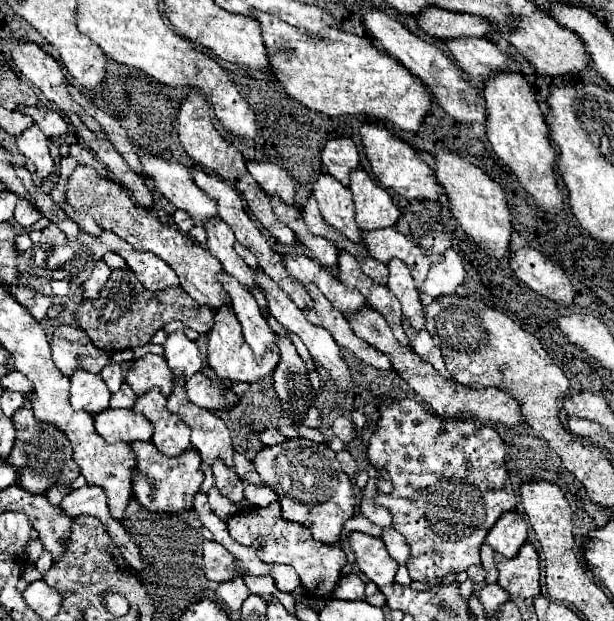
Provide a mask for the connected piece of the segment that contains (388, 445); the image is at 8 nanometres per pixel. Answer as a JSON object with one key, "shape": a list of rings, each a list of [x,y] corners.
{"shape":[[[403,399],[403,401],[397,401],[393,405],[389,405],[383,413],[381,413],[381,419],[379,419],[379,431],[375,433],[375,437],[371,439],[371,447],[381,447],[381,455],[383,455],[383,467],[387,469],[393,485],[395,485],[395,491],[391,497],[379,497],[377,503],[387,507],[393,515],[393,527],[397,531],[401,531],[411,547],[411,557],[407,561],[407,569],[409,569],[409,575],[413,581],[421,581],[421,583],[427,583],[427,581],[433,581],[433,579],[443,579],[447,573],[455,571],[455,573],[461,573],[461,571],[467,571],[467,567],[471,565],[479,565],[479,547],[483,545],[485,541],[485,535],[487,531],[493,527],[493,523],[505,513],[505,511],[511,511],[515,509],[517,505],[517,495],[513,491],[513,485],[509,481],[509,475],[507,475],[507,469],[505,469],[505,443],[501,441],[499,433],[489,427],[487,423],[479,421],[479,419],[443,419],[439,415],[435,415],[431,409],[427,409],[423,403],[417,403],[413,399]]]}

